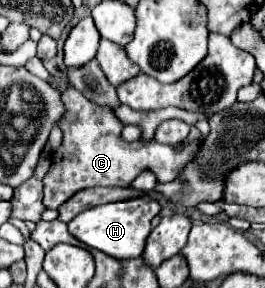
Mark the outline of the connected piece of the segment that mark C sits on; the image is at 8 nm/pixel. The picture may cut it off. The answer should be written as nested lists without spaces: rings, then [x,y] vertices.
[[[72,87],[64,91],[62,101],[66,107],[66,113],[60,121],[64,141],[60,149],[54,153],[52,167],[48,175],[44,177],[44,205],[48,209],[58,209],[80,189],[88,189],[96,185],[128,187],[144,169],[152,169],[160,183],[174,181],[176,177],[180,177],[184,167],[196,159],[196,153],[200,151],[200,145],[204,143],[204,137],[194,139],[182,149],[156,143],[156,141],[128,143],[120,139],[122,123],[110,109],[100,109],[88,103],[88,99]]]

